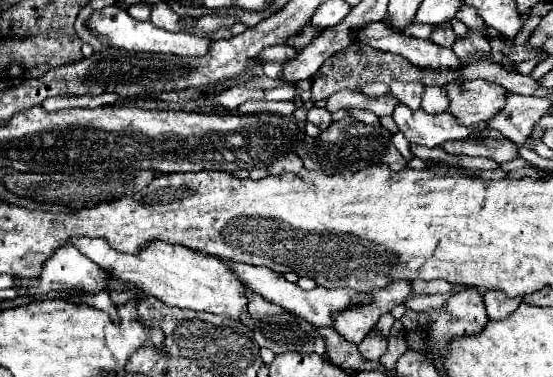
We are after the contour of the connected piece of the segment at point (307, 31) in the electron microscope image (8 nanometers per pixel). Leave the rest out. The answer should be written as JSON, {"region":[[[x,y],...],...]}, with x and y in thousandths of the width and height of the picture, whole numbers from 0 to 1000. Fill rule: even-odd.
{"region":[[[552,61],[552,66],[541,77],[537,93],[530,93],[530,98],[519,103],[519,114],[523,114],[526,125],[533,125],[533,130],[548,130],[548,125],[555,125],[555,119],[566,109],[566,98],[573,98],[577,88],[580,88],[577,72],[562,66],[562,61]]]}

